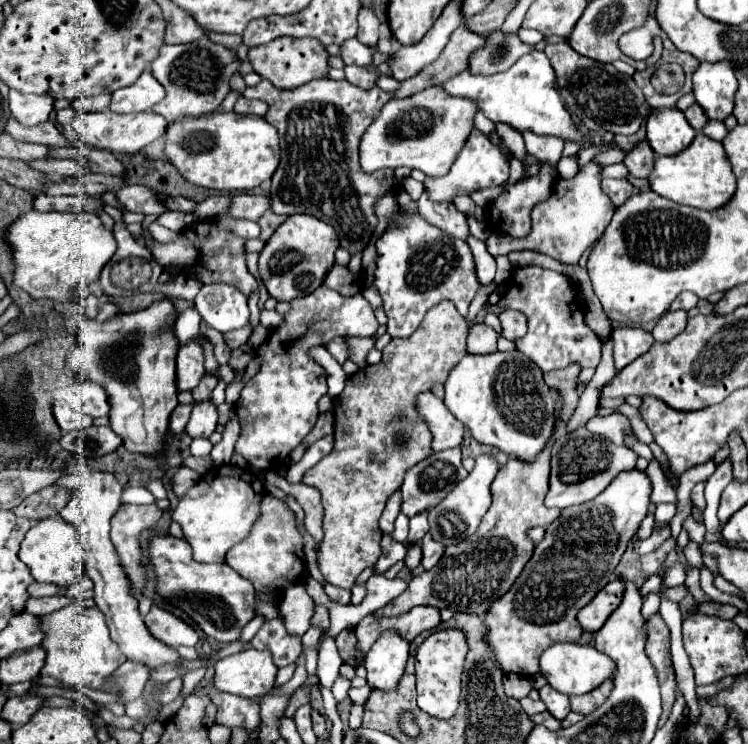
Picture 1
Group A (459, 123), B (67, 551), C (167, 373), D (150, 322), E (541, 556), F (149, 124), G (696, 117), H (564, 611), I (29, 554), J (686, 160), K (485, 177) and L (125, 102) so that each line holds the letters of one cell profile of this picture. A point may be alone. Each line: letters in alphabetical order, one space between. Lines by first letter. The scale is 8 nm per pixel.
A
B I
C D
E H
F
G
J
K
L

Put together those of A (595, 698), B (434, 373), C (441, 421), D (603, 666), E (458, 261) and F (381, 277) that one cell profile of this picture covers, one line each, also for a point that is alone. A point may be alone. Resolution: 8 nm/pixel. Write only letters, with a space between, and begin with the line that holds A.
A
B
C
D
E F

